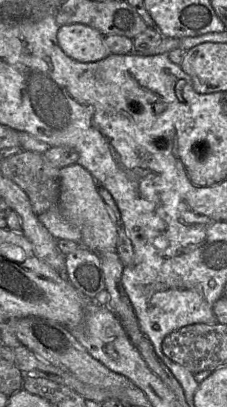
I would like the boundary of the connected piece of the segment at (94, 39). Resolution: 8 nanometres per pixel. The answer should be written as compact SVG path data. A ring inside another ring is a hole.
M84 24L60 26L57 41L62 51L70 58L82 62L96 62L111 55L104 43L104 35Z

